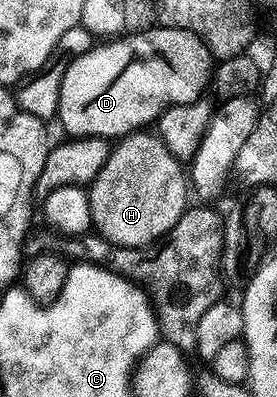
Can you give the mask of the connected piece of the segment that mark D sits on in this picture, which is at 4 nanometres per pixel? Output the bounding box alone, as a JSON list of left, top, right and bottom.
[57,27,212,139]

